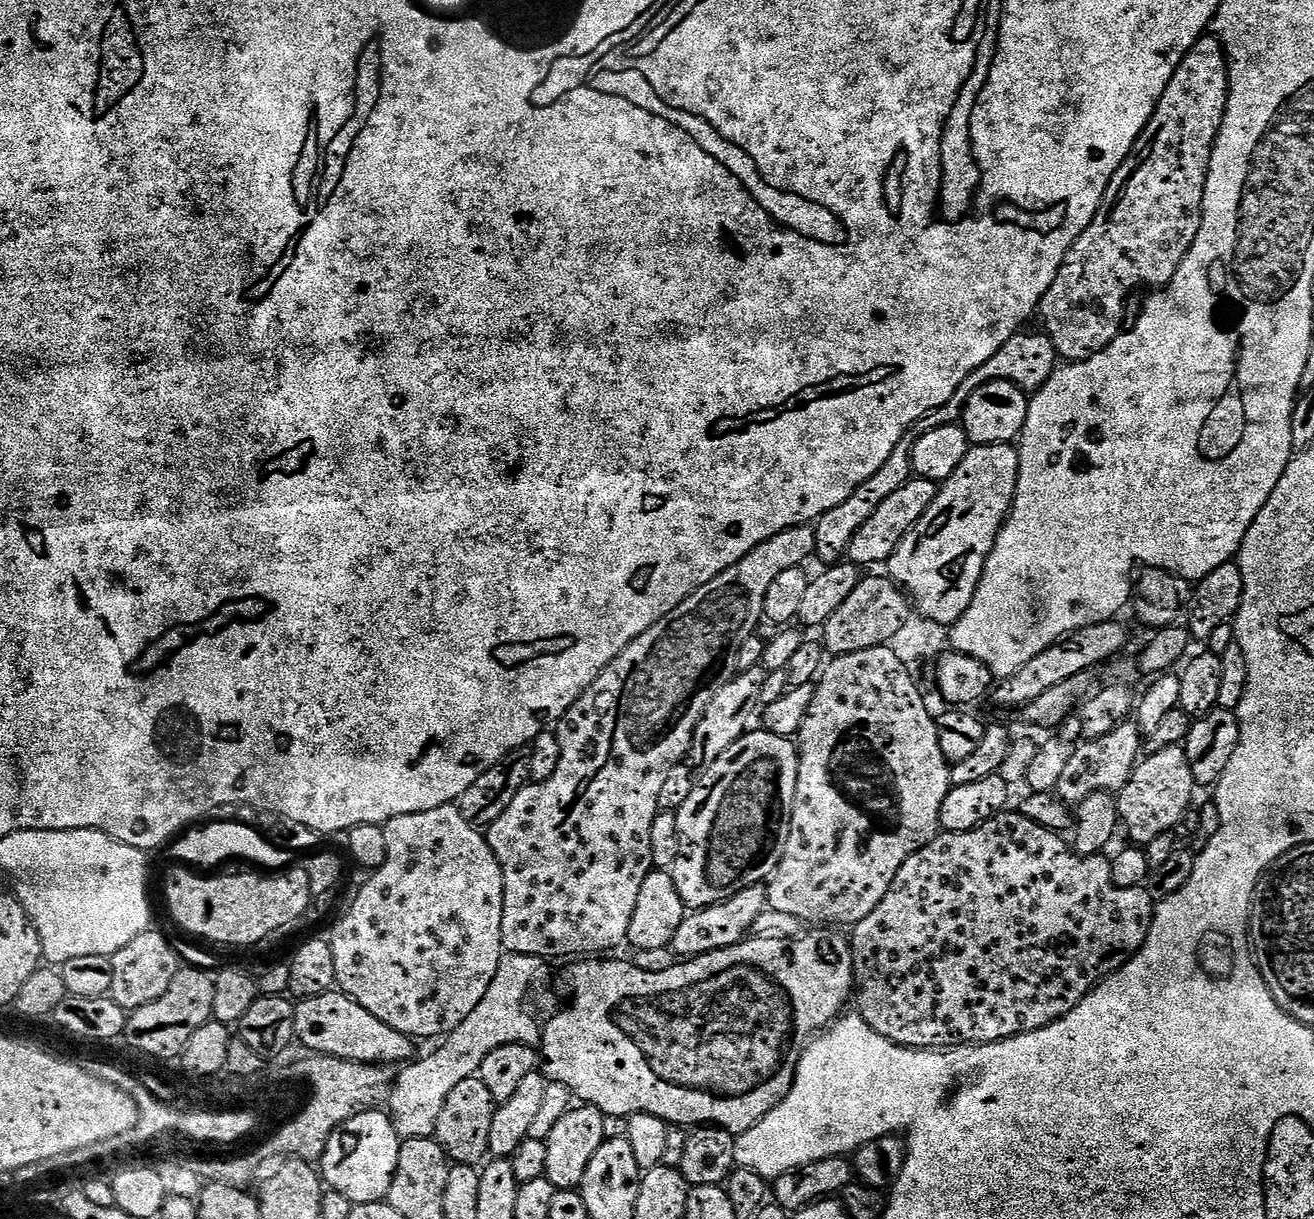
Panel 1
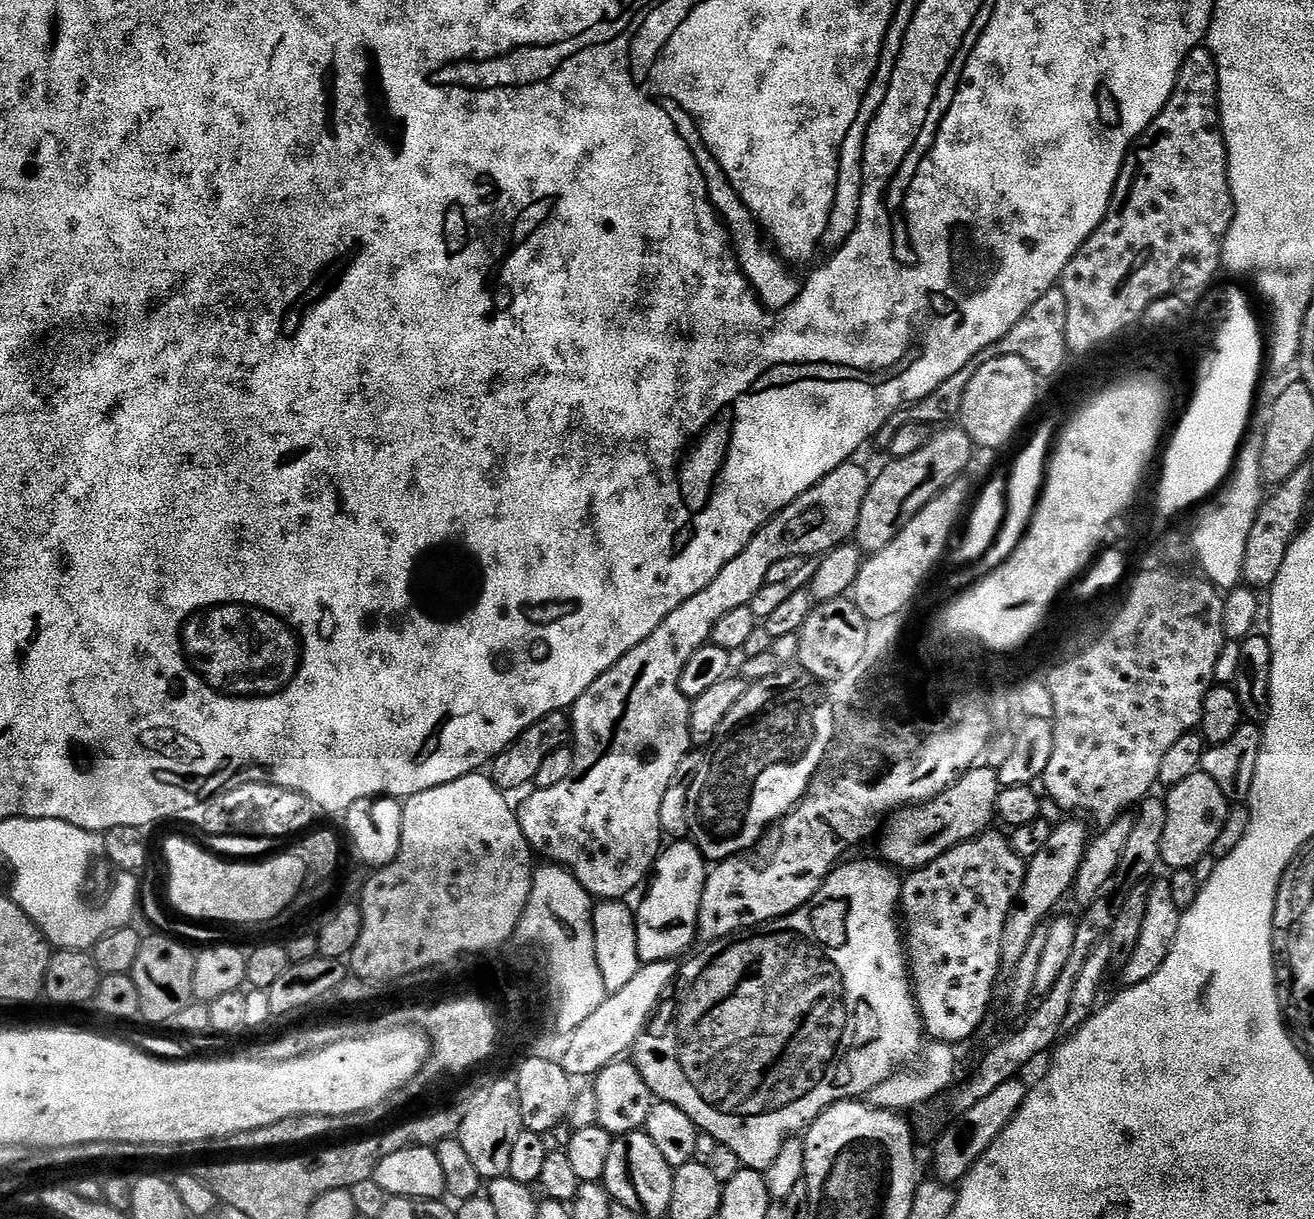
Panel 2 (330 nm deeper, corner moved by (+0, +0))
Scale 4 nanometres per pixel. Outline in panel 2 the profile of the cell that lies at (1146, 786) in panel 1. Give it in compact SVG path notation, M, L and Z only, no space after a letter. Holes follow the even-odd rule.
M1198 771L1190 774L1190 778L1178 782L1174 787L1167 789L1168 801L1164 804L1162 815L1164 817L1164 836L1160 839L1160 859L1163 867L1169 870L1192 870L1195 864L1215 846L1224 832L1224 819L1228 816L1230 801L1227 796L1218 790L1218 784L1206 773Z

